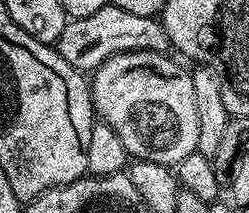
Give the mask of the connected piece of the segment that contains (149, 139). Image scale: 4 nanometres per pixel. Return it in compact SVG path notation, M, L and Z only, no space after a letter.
M162 51L117 53L95 68L89 86L96 116L121 137L132 160L174 165L197 150L197 104L190 74L167 75L171 63L163 58Z

